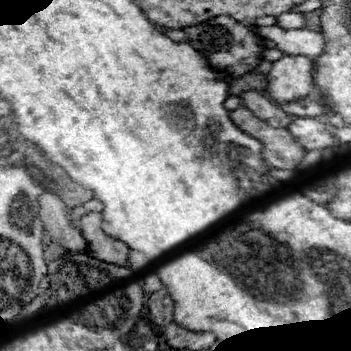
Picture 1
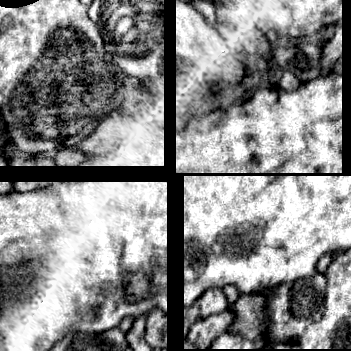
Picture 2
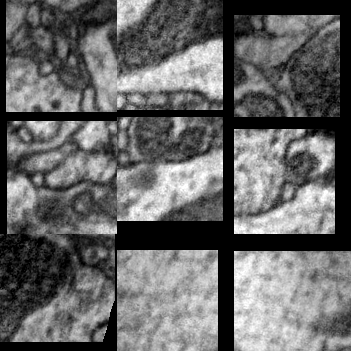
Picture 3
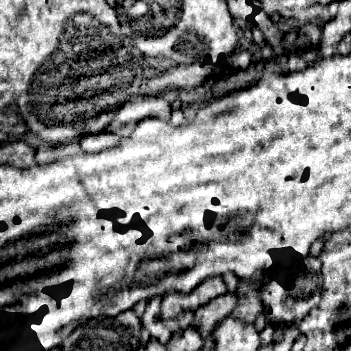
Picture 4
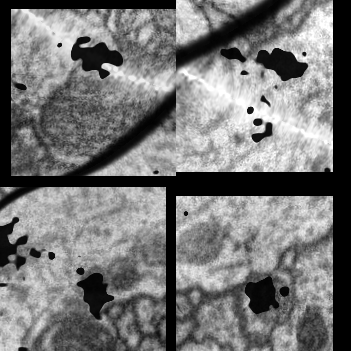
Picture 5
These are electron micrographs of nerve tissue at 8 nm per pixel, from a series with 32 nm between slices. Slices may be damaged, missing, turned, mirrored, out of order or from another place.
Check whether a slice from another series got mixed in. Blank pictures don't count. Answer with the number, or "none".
none

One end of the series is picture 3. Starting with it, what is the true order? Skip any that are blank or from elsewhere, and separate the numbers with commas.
3, 1, 4, 2, 5

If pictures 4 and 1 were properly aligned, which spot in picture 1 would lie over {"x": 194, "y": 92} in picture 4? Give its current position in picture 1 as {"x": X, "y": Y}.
{"x": 64, "y": 197}

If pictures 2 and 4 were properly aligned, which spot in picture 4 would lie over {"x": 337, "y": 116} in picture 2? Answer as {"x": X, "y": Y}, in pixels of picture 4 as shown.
{"x": 344, "y": 96}

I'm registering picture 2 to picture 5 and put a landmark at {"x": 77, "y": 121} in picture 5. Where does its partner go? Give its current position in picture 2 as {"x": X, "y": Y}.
{"x": 43, "y": 102}

